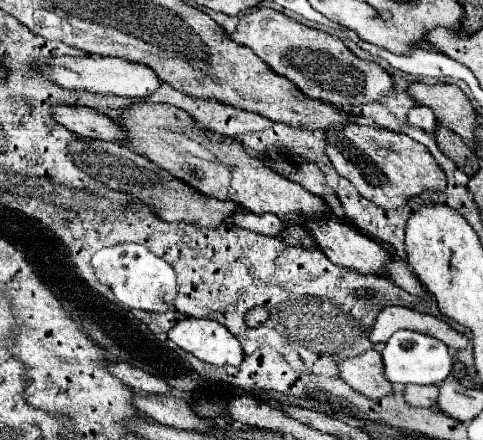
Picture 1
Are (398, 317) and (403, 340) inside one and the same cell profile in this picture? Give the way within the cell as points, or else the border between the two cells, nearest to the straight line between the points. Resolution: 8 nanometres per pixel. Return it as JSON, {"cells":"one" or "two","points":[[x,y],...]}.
{"cells":"two","points":[[386,343],[395,332],[399,330],[412,330],[413,332],[422,332],[423,334],[435,337],[443,344],[446,344],[453,353]]}

